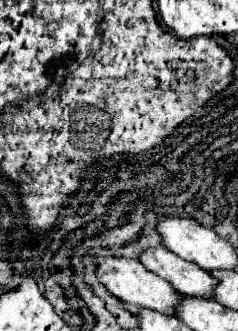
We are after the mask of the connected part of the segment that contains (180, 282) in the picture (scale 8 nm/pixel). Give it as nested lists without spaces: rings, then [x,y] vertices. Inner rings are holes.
[[[149,247],[141,251],[139,261],[165,281],[169,281],[179,293],[183,295],[199,295],[199,297],[213,297],[215,279],[209,277],[207,271],[203,271],[199,265],[189,263],[175,253],[171,253],[167,247]]]

